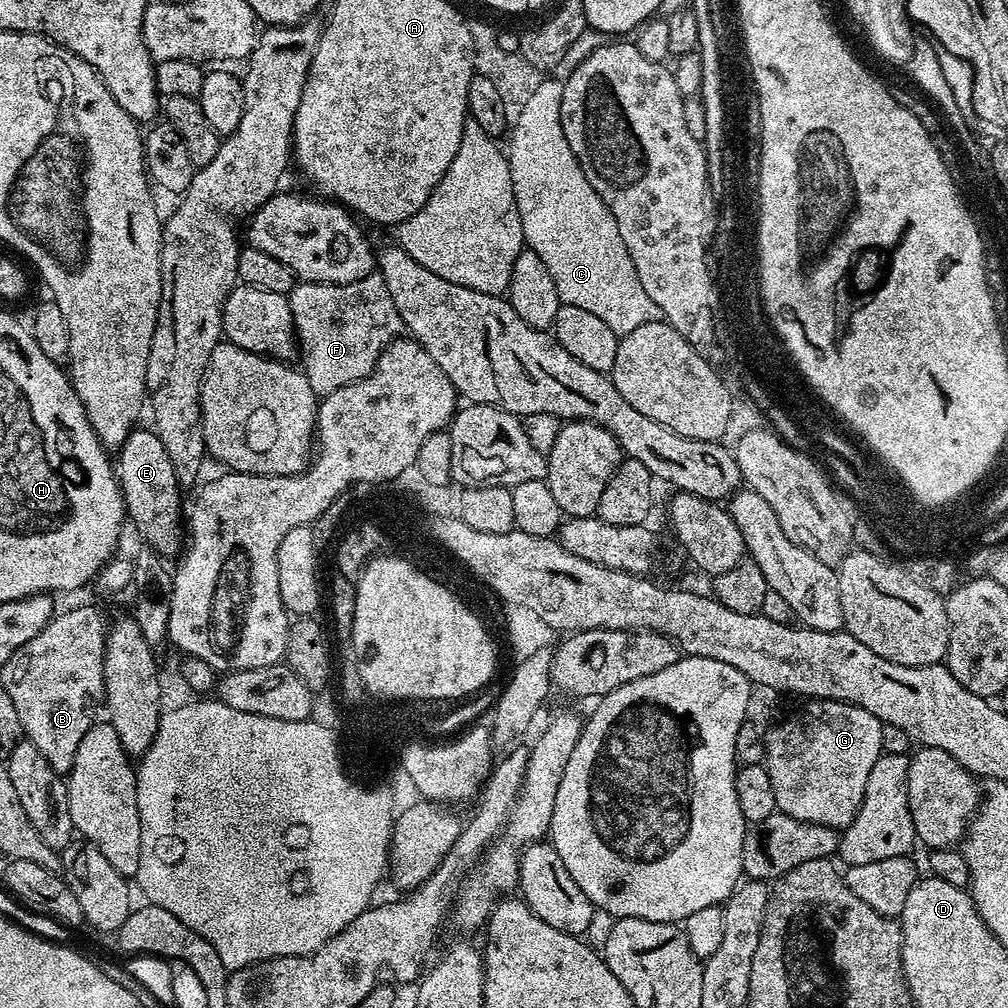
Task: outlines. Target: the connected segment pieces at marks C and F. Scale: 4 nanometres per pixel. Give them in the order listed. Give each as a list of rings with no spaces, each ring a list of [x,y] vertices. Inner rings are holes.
[[[544,78],[527,100],[521,116],[514,120],[516,129],[512,132],[512,145],[506,148],[524,242],[532,252],[538,254],[538,258],[542,258],[542,262],[546,262],[546,270],[550,270],[550,278],[554,278],[554,286],[558,286],[561,304],[590,310],[590,314],[602,318],[602,322],[606,322],[606,326],[610,326],[617,337],[622,337],[630,334],[630,330],[638,330],[638,326],[646,326],[646,322],[661,319],[661,314],[658,306],[654,306],[654,301],[650,299],[650,294],[642,290],[642,282],[638,282],[638,274],[622,242],[622,234],[618,234],[618,226],[610,210],[602,198],[598,198],[594,186],[590,186],[570,146],[564,132],[563,94],[564,86],[559,79]]]
[[[378,274],[344,284],[303,281],[293,287],[288,297],[292,316],[295,318],[297,339],[306,360],[304,373],[318,396],[328,395],[342,385],[353,384],[368,376],[376,368],[378,358],[401,335],[404,328],[394,300]]]

